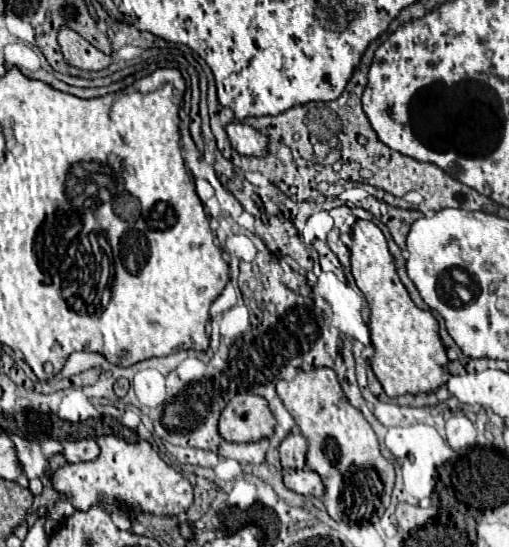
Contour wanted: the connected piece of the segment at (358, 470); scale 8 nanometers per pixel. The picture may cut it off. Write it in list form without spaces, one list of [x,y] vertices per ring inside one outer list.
[[[313,368],[309,372],[299,370],[293,380],[281,380],[277,384],[277,394],[283,400],[289,414],[295,418],[297,426],[301,428],[301,434],[309,442],[307,450],[307,466],[317,472],[323,480],[325,494],[323,504],[329,512],[329,516],[335,522],[345,522],[349,526],[365,526],[365,524],[377,524],[383,516],[383,512],[389,508],[391,490],[395,484],[395,472],[389,460],[385,460],[379,452],[379,442],[369,426],[369,422],[363,418],[359,410],[355,410],[349,400],[345,398],[337,374],[331,368]]]

